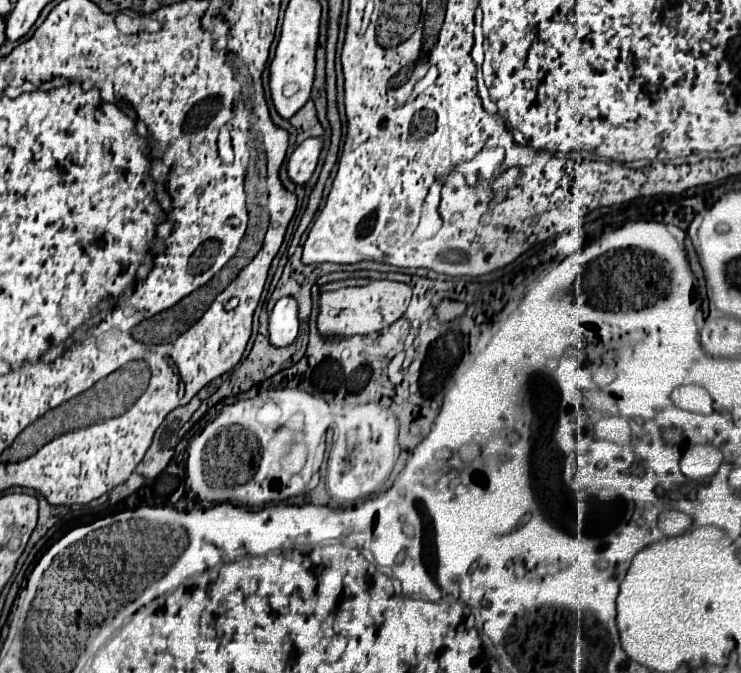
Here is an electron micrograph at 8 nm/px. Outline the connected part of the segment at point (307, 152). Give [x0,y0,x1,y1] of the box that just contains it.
[287,137,323,185]

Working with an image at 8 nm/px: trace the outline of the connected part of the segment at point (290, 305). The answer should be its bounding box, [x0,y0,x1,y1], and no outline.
[269,295,299,347]

